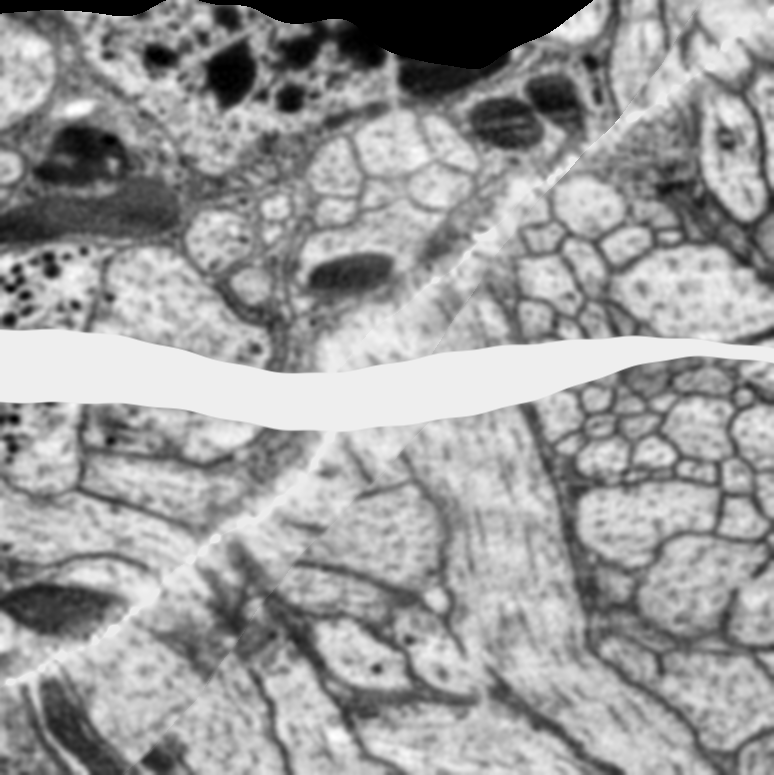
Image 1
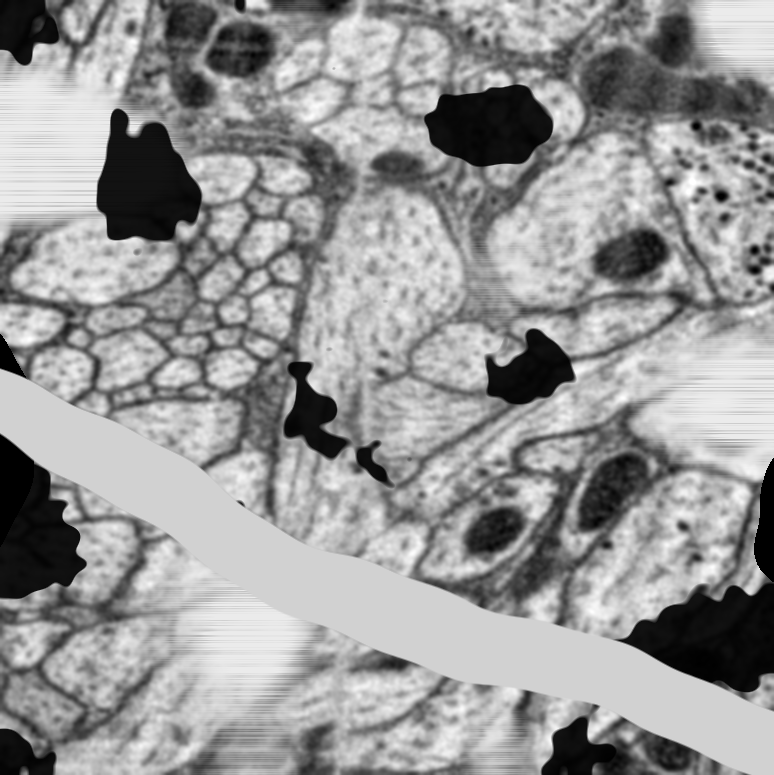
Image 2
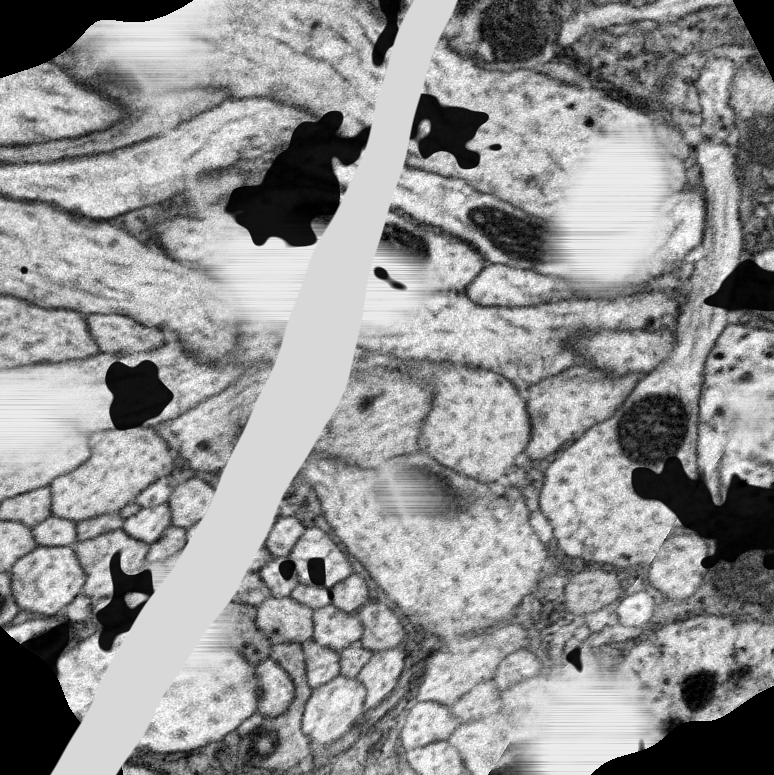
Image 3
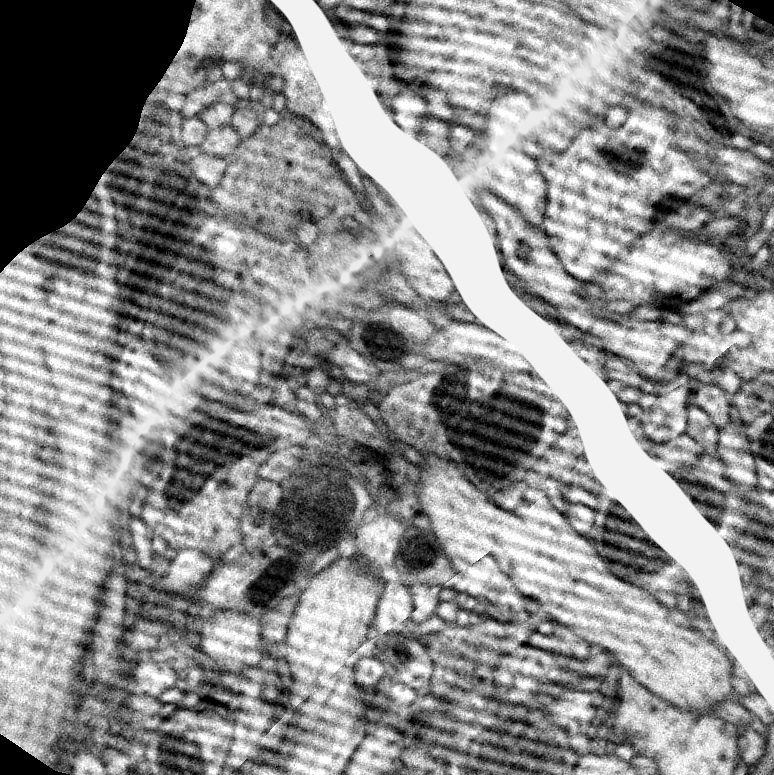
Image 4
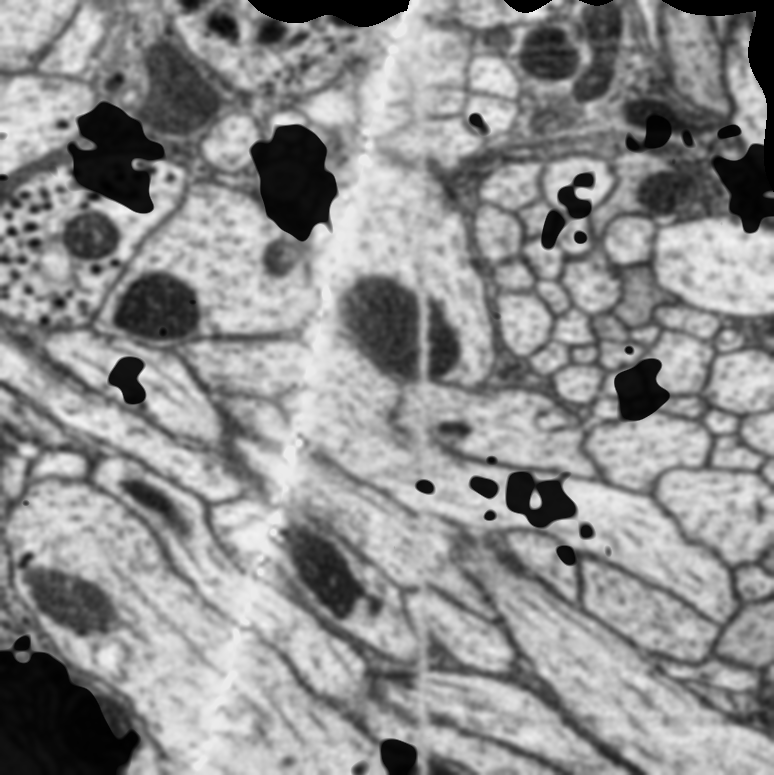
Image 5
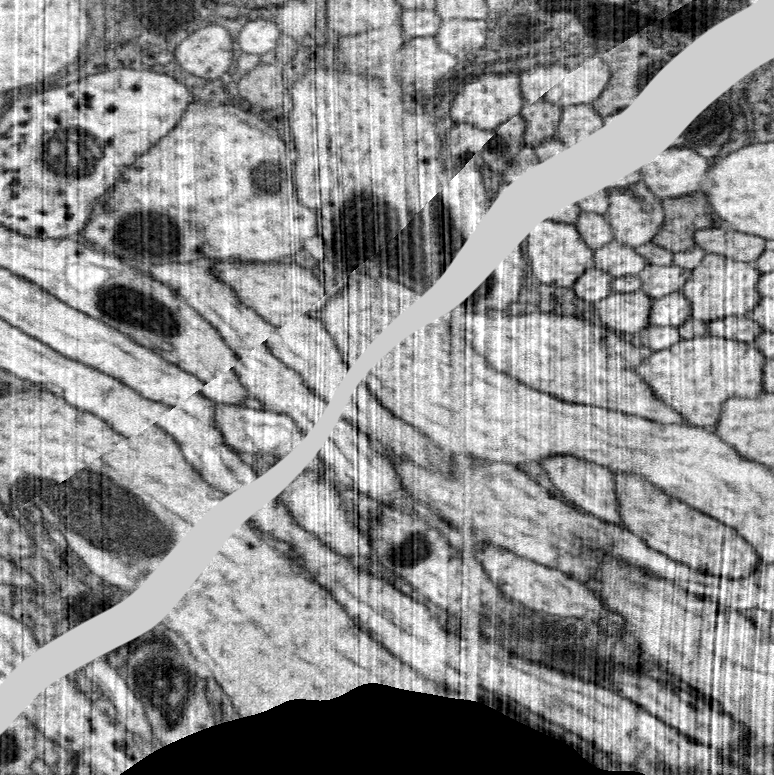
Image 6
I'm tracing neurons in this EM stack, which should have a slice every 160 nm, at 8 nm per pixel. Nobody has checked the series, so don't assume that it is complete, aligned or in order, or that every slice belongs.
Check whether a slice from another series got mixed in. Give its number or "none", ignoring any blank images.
4

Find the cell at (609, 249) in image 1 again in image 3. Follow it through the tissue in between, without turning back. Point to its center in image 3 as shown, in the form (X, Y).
(273, 690)

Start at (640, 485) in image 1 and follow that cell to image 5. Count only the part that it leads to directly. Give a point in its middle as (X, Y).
(634, 453)

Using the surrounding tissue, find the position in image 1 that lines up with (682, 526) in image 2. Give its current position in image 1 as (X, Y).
(134, 683)

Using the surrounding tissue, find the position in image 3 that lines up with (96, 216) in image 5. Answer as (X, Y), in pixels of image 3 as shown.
(763, 441)

